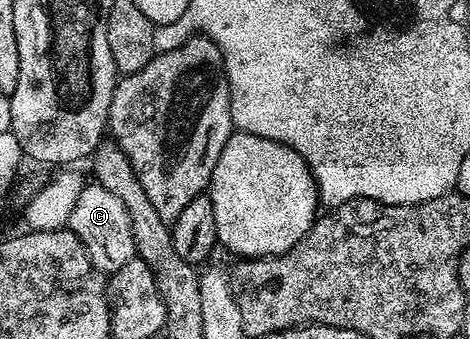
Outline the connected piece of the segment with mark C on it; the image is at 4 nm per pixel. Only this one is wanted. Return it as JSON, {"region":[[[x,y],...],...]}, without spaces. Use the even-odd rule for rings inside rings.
{"region":[[[90,183],[83,188],[80,199],[76,199],[76,207],[72,207],[68,227],[74,232],[76,239],[84,243],[88,259],[103,275],[120,271],[120,267],[135,260],[132,219],[128,219],[124,203],[120,203],[120,199],[116,199],[116,195],[112,195],[112,191],[108,191],[103,185]]]}

